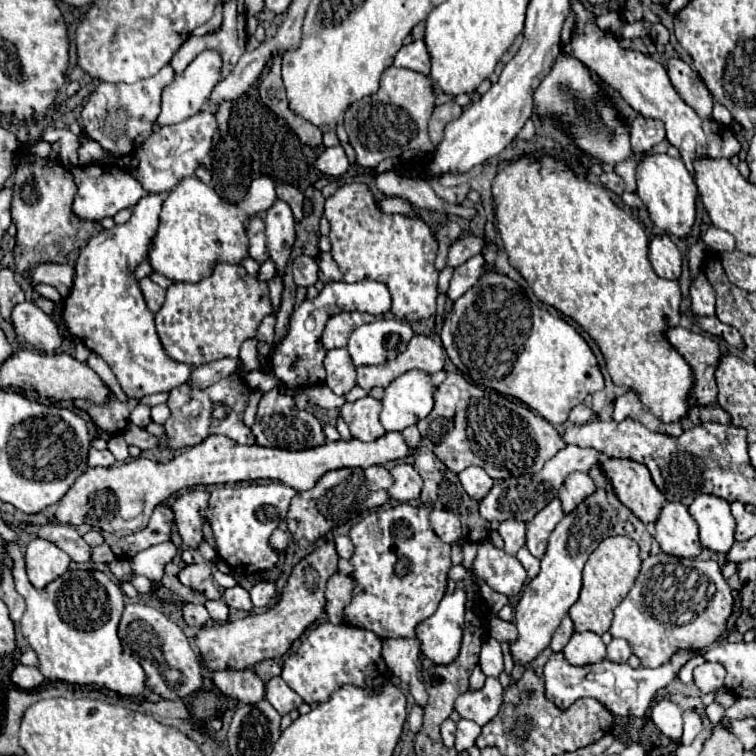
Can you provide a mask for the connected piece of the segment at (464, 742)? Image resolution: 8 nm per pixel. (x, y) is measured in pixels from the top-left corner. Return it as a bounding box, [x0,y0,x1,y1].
[456,720,480,752]

